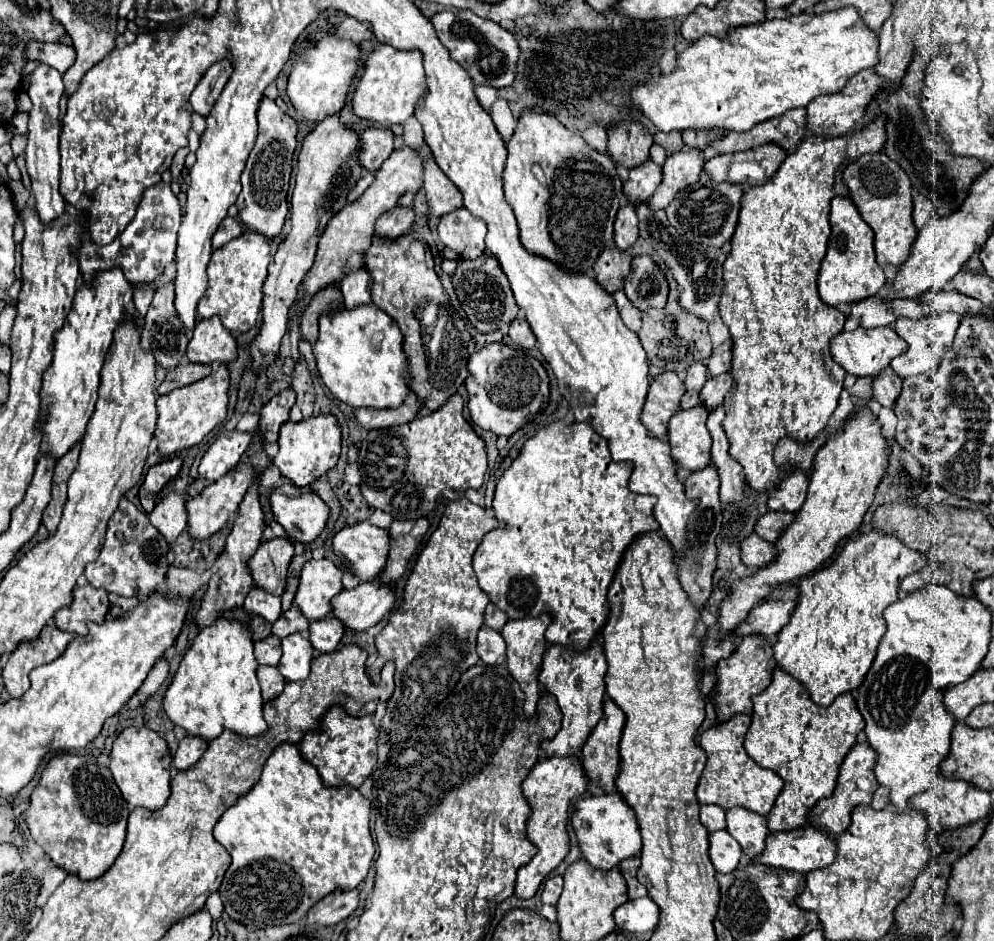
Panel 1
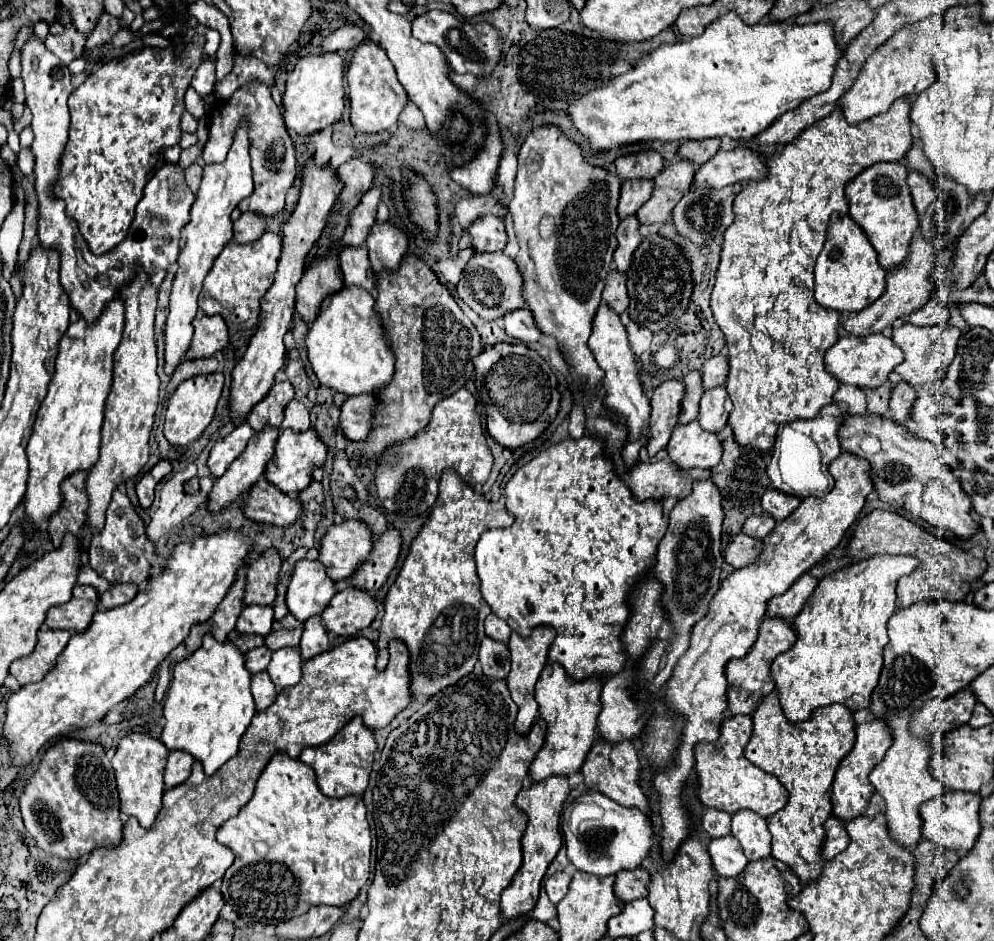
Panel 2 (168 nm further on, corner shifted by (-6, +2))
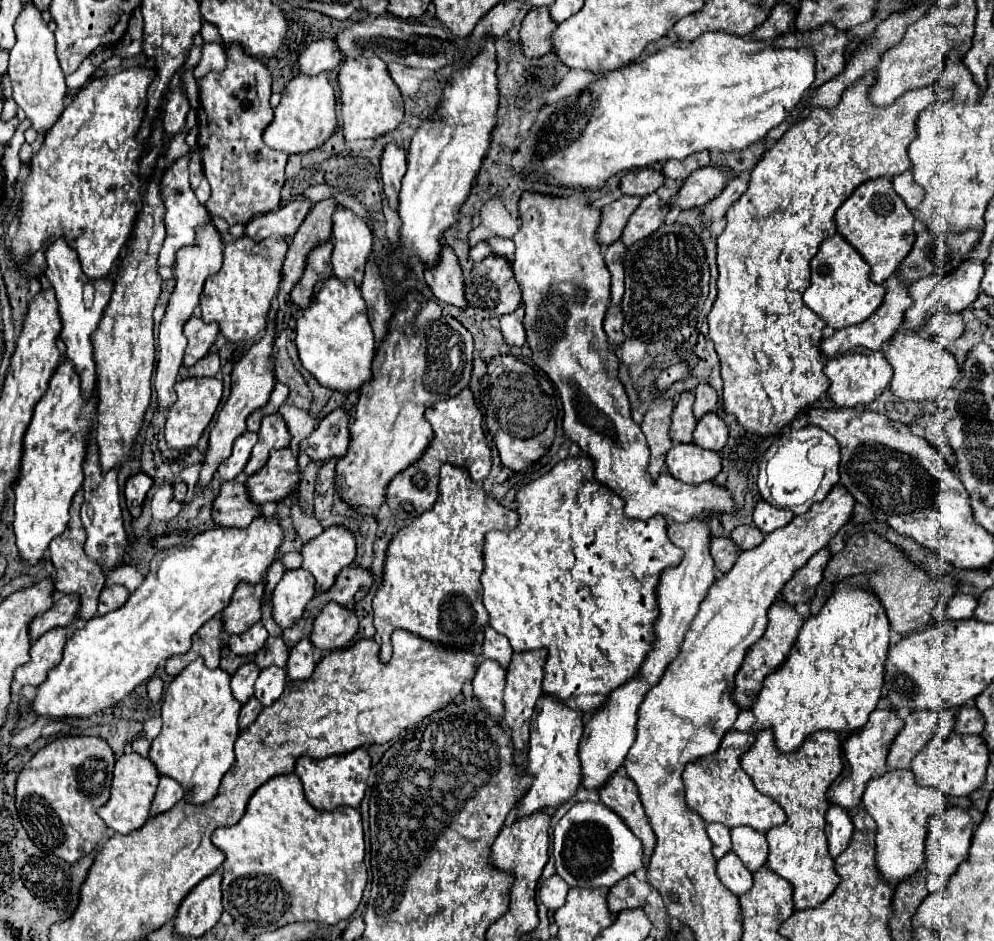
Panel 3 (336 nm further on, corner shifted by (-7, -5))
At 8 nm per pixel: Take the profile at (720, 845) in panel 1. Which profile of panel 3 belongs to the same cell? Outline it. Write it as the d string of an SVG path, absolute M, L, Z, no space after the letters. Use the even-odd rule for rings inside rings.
M729 852L721 860L717 860L717 876L735 896L749 892L751 884L753 884L751 872L741 864L741 860L733 852Z

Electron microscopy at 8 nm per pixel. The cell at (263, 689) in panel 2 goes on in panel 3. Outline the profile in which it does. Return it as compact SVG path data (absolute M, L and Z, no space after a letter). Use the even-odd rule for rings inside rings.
M249 698L249 702L241 706L241 720L239 720L241 730L249 728L249 726L255 722L255 718L257 718L257 714L259 714L261 710L263 710L261 702L259 702L257 698Z

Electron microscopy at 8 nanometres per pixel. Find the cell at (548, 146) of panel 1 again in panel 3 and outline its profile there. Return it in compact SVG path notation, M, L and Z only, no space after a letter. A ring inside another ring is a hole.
M525 192L519 202L519 212L521 212L521 228L513 238L515 242L513 272L523 288L523 308L525 308L523 326L527 334L527 344L531 348L531 360L551 378L561 396L565 414L563 416L565 436L571 438L575 444L579 444L579 448L593 460L595 478L625 500L623 510L629 518L647 520L655 514L661 514L675 522L689 522L693 518L707 518L709 514L733 512L737 508L737 502L733 502L731 494L715 482L689 486L677 482L666 471L665 474L659 475L655 484L647 472L649 448L639 424L635 424L631 418L629 398L617 376L619 360L615 352L609 350L607 336L603 332L603 318L609 308L609 270L603 262L601 246L595 240L599 210L593 210L589 202L579 194L573 194L569 198L553 198L537 192ZM535 324L539 324L539 328L545 334L539 334Z

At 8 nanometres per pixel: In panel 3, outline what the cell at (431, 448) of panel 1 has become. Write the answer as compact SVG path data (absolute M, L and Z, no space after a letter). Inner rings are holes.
M469 388L461 390L461 394L457 394L455 398L441 400L435 406L431 406L425 412L425 418L431 422L435 438L431 440L425 454L415 464L411 464L403 472L399 472L387 488L387 504L393 512L393 516L397 520L403 520L403 522L411 522L423 510L429 510L433 506L433 502L437 498L441 464L449 462L449 464L465 466L465 468L475 466L475 482L485 480L489 476L489 470L491 470L491 448L487 444L483 424L481 424L483 414L475 406L475 400L473 400L473 394ZM405 500L411 500L413 504L407 504ZM423 500L427 502L427 506L423 506Z

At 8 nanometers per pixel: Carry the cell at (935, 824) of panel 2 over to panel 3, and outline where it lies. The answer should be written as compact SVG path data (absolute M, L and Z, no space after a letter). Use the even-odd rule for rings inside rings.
M945 808L929 822L927 870L939 874L945 882L967 858L971 846L973 822L967 810Z

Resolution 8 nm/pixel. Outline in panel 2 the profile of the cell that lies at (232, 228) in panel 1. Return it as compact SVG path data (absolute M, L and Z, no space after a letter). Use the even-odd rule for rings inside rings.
M242 213L240 219L234 221L232 243L250 243L254 239L260 239L264 231L266 231L264 217L254 215L254 213Z

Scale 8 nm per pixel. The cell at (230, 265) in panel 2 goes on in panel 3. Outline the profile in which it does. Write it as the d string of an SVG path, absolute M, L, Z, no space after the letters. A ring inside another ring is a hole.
M249 236L237 238L223 248L223 266L217 274L209 276L201 292L201 318L219 324L219 332L229 342L251 340L267 326L271 302L279 290L281 264L289 244L281 236L253 240Z

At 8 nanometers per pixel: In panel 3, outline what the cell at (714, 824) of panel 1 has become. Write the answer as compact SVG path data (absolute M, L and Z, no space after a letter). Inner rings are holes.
M707 824L707 834L713 844L713 856L719 860L731 850L731 834L723 824Z

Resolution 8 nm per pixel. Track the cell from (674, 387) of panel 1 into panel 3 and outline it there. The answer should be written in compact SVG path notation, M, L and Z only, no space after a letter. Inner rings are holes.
M663 400L661 404L653 406L641 422L641 430L643 430L649 450L651 450L651 460L649 460L651 478L657 478L657 474L661 474L665 470L665 456L667 456L669 448L673 446L673 442L669 438L671 410L673 410L673 402Z

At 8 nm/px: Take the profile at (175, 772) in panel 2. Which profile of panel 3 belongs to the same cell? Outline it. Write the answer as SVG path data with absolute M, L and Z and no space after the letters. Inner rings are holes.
M161 776L161 782L159 782L157 792L155 792L155 796L153 796L153 802L151 802L149 816L153 818L153 816L157 816L157 814L161 814L161 812L171 810L173 804L177 804L183 794L185 794L185 792L183 792L183 788L181 788L177 782L173 782L171 778Z

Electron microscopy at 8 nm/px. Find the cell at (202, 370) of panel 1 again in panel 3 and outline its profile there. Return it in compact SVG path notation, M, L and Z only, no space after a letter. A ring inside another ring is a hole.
M209 352L197 364L187 368L185 376L217 376L219 374L219 354Z

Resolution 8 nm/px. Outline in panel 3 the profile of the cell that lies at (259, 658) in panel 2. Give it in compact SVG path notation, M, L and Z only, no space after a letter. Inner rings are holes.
M253 662L243 664L231 676L231 688L233 688L233 696L237 698L237 702L245 704L253 696L253 684L255 684L257 676L259 676L259 668Z

